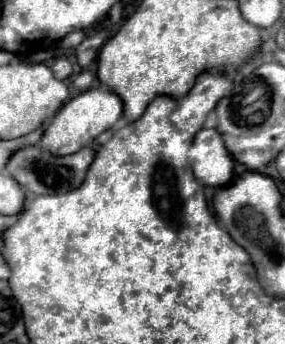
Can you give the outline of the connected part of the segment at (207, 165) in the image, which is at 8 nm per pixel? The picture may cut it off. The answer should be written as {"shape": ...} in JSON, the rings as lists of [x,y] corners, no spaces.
{"shape":[[[200,129],[192,143],[194,177],[210,187],[224,187],[234,179],[234,159],[216,129]]]}

